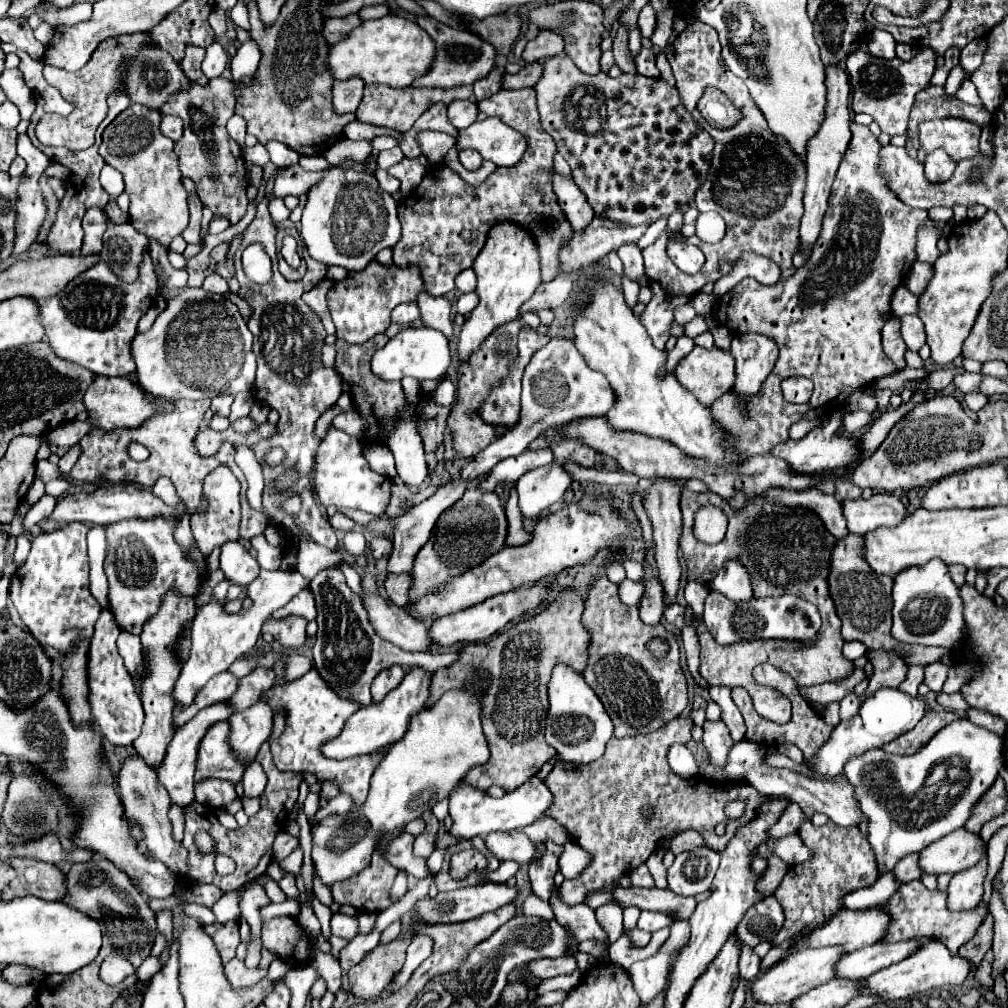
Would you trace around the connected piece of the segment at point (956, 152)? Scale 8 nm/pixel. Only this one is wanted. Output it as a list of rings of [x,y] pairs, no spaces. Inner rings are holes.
[[[926,120],[918,126],[918,142],[926,154],[934,152],[934,148],[942,148],[954,162],[960,162],[978,154],[980,132],[982,128],[972,120]]]

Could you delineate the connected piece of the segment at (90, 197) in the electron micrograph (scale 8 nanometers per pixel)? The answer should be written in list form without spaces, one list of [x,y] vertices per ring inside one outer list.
[[[95,135],[95,143],[88,148],[88,150],[82,150],[82,152],[70,152],[66,148],[50,148],[50,146],[38,146],[50,160],[54,162],[60,162],[62,166],[70,168],[72,172],[72,178],[66,182],[66,196],[62,198],[60,202],[60,208],[58,208],[58,218],[48,234],[48,246],[52,248],[52,254],[76,254],[82,246],[82,216],[86,214],[86,210],[90,206],[98,206],[98,208],[104,208],[110,200],[108,192],[100,186],[98,182],[98,174],[104,166],[104,160],[102,156],[98,154],[99,146],[102,142],[102,135]]]

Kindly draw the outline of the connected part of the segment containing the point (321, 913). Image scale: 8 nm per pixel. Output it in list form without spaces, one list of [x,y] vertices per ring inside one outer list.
[[[314,893],[312,894],[312,907],[321,924],[321,934],[328,940],[331,936],[330,920],[333,913],[329,907],[323,905],[319,900],[314,900]]]

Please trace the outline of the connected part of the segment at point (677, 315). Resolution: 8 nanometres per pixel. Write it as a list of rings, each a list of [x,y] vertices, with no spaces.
[[[688,302],[688,304],[684,304],[684,306],[678,306],[676,310],[674,310],[674,320],[678,322],[678,324],[688,324],[694,316],[698,316],[698,312],[694,310],[694,306],[692,306],[692,302]]]

